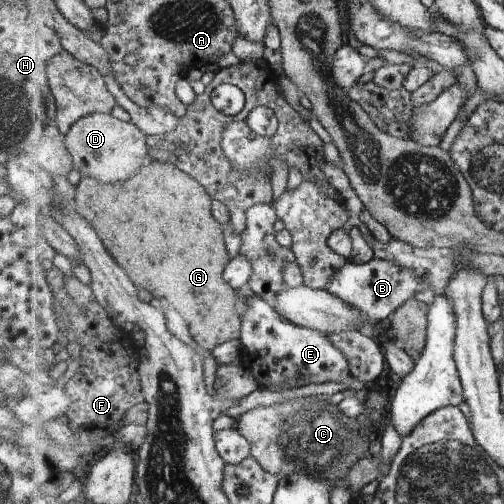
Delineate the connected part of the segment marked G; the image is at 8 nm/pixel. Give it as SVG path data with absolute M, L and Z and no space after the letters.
M151 162L135 178L123 184L99 182L97 188L95 178L83 178L83 182L79 184L76 204L79 204L76 206L79 214L89 220L91 226L95 226L103 240L103 246L117 265L125 270L135 287L149 292L166 305L171 305L186 321L188 332L197 343L198 349L203 348L213 353L221 344L241 340L243 318L239 304L240 294L224 279L224 270L231 258L227 254L228 248L225 247L223 225L215 220L211 212L213 198L198 179L177 164Z

